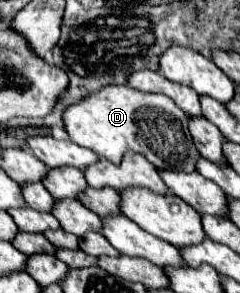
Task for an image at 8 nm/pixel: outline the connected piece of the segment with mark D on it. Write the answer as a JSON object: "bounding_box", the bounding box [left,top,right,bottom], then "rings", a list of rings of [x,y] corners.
{"bounding_box":[62,85,200,171],"rings":[[[108,85],[70,105],[62,115],[62,121],[70,141],[92,149],[98,157],[106,157],[112,163],[120,163],[126,149],[132,149],[144,155],[158,169],[196,171],[200,153],[192,145],[188,117],[166,95],[144,93],[128,85]]]}

